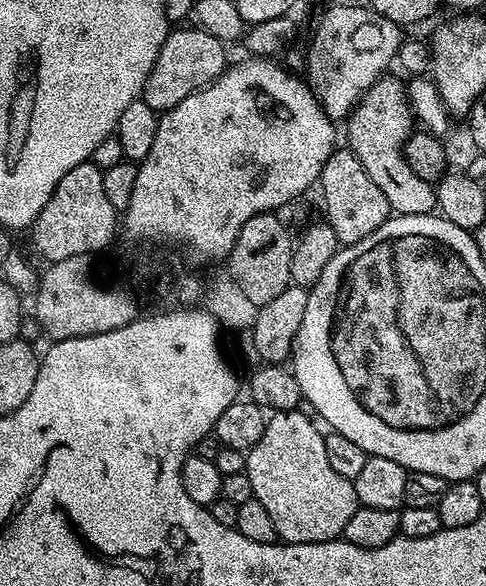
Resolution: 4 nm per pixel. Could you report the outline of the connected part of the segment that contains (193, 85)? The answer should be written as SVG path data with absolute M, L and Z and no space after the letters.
M188 26L169 30L166 41L162 41L162 49L158 49L158 61L154 61L150 77L146 77L142 98L157 113L174 109L178 101L186 101L186 97L200 91L207 83L212 83L226 70L229 62L228 55L224 52L227 51L225 44L218 37L201 31L199 26Z

